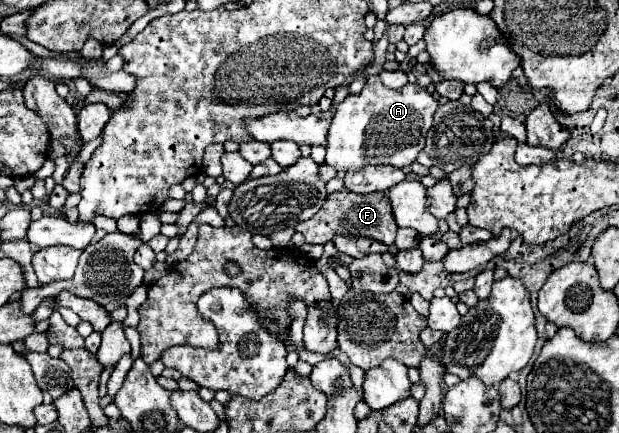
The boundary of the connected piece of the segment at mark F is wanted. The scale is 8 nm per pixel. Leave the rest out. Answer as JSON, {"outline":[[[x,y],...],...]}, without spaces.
{"outline":[[[341,190],[341,192],[329,194],[327,200],[323,202],[321,210],[311,220],[295,224],[295,230],[301,232],[305,236],[305,240],[311,244],[325,244],[333,238],[335,232],[347,232],[349,236],[367,236],[367,238],[373,238],[373,240],[379,240],[379,242],[391,246],[395,240],[397,224],[391,216],[391,204],[387,200],[387,194],[383,194],[383,192],[355,194],[349,190]]]}

